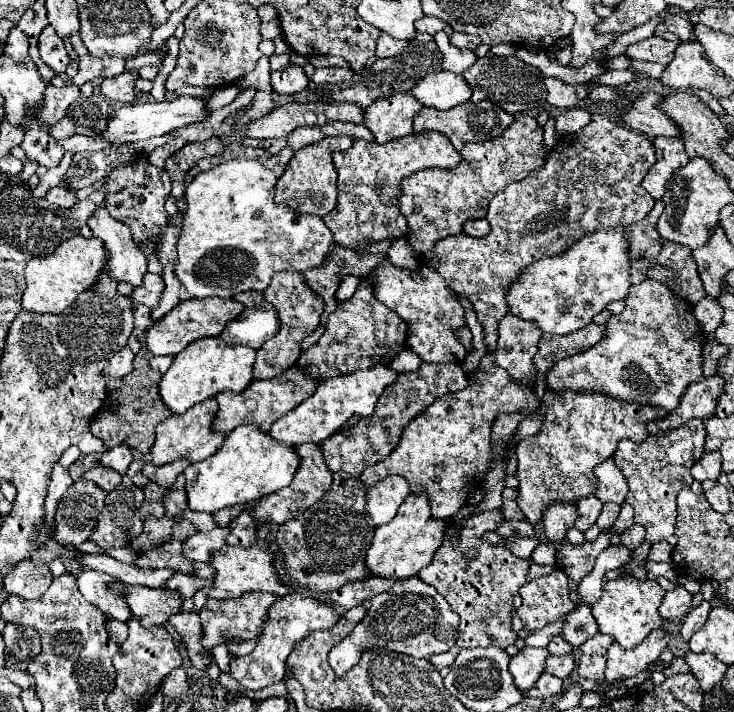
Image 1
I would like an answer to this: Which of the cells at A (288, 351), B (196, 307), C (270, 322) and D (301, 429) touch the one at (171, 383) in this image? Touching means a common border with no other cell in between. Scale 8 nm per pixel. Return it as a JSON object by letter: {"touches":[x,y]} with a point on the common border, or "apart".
{"A":{"touches":[253,363]},"B":{"touches":[195,340]},"C":{"touches":[236,343]},"D":"apart"}

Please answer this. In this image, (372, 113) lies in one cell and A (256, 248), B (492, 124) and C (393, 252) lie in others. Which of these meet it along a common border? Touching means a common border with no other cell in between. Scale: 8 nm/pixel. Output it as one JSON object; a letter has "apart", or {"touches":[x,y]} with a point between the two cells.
{"A":"apart","B":{"touches":[413,118]},"C":"apart"}

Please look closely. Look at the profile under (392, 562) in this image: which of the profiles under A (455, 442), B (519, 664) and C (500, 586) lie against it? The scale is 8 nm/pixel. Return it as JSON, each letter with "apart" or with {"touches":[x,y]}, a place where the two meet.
{"A":{"touches":[429,505]},"B":"apart","C":{"touches":[434,552]}}

